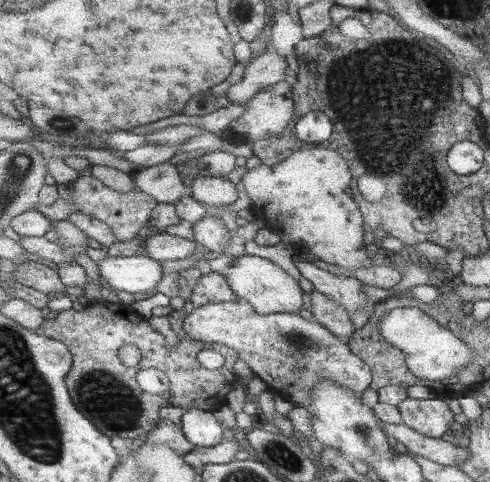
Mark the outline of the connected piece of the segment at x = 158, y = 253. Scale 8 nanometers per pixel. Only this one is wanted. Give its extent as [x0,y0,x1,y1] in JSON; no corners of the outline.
[144,231,199,262]

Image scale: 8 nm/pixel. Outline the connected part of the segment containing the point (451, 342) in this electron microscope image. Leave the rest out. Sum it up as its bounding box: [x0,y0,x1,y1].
[379,308,472,387]

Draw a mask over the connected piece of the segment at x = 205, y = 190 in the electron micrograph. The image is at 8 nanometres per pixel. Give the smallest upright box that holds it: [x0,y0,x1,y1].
[191,174,239,208]

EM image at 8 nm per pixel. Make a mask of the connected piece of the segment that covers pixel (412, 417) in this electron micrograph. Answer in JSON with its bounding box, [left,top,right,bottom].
[398,399,455,438]

